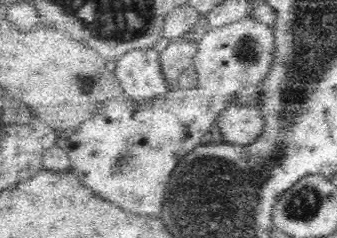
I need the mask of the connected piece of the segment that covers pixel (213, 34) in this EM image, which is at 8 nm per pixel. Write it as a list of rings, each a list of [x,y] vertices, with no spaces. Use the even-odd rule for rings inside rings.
[[[251,16],[244,17],[242,20],[227,25],[221,25],[220,28],[210,29],[199,41],[199,46],[196,55],[194,56],[193,66],[198,75],[196,86],[192,89],[176,88],[175,91],[171,92],[169,95],[158,96],[155,99],[151,99],[150,102],[143,104],[135,102],[129,96],[117,97],[103,103],[99,112],[94,117],[82,122],[77,131],[66,137],[69,141],[65,148],[68,157],[70,158],[69,170],[73,171],[84,185],[89,186],[89,188],[96,194],[99,194],[101,198],[116,204],[119,208],[127,210],[127,212],[145,214],[145,216],[157,216],[157,214],[161,214],[161,210],[163,210],[163,202],[165,202],[167,184],[169,184],[170,176],[178,162],[187,153],[195,150],[195,148],[198,148],[198,146],[201,145],[201,138],[203,138],[207,131],[211,130],[211,126],[213,126],[213,123],[217,120],[217,116],[219,116],[225,108],[230,106],[230,102],[233,99],[233,94],[235,94],[235,92],[243,92],[243,90],[249,88],[249,86],[253,88],[253,86],[259,87],[263,84],[267,76],[271,74],[271,66],[275,64],[275,44],[277,44],[277,41],[275,41],[275,26],[267,25],[263,23],[263,21],[259,21],[258,18],[253,18]]]

